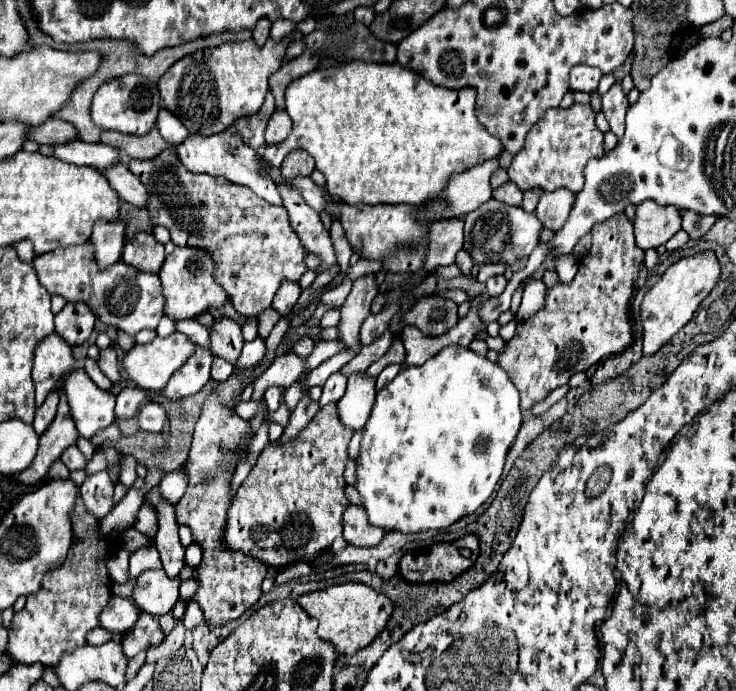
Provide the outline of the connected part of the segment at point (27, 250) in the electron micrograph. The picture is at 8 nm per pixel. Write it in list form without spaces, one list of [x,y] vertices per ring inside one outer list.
[[[20,241],[20,243],[16,243],[14,247],[16,247],[16,251],[18,251],[18,255],[20,255],[22,261],[26,261],[26,263],[32,263],[32,261],[34,261],[36,253],[34,253],[34,249],[32,249],[32,243]]]

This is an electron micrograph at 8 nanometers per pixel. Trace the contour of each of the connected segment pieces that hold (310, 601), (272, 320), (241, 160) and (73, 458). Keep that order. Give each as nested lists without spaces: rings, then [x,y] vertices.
[[[344,583],[332,585],[322,591],[312,591],[298,597],[298,605],[306,611],[308,617],[318,619],[320,639],[332,643],[338,653],[356,653],[364,649],[372,639],[384,629],[386,621],[392,615],[392,601],[384,593],[376,593],[368,585]]]
[[[268,307],[268,309],[260,311],[260,313],[256,315],[256,319],[258,319],[258,333],[260,333],[260,337],[262,337],[262,339],[268,339],[270,331],[272,331],[272,327],[276,325],[276,321],[280,319],[280,315],[278,315],[272,307]]]
[[[224,131],[220,135],[208,135],[208,137],[194,133],[194,135],[188,135],[184,139],[184,143],[180,143],[176,147],[176,151],[180,151],[180,161],[188,167],[188,171],[206,173],[206,175],[214,175],[214,177],[218,177],[218,175],[226,177],[230,183],[252,189],[258,197],[266,199],[268,203],[280,205],[280,193],[276,191],[276,185],[270,179],[264,179],[262,175],[258,175],[256,151],[252,151],[252,147],[248,147],[238,133]]]
[[[76,445],[68,447],[68,449],[60,455],[60,461],[62,461],[70,471],[74,471],[74,469],[84,469],[84,467],[86,467],[86,459],[84,459],[84,455],[80,453],[80,449],[78,449]]]

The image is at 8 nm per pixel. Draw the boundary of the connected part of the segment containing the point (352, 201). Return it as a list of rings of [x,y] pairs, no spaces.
[[[346,63],[342,67],[330,67],[330,69],[316,69],[296,81],[292,81],[286,89],[286,111],[292,119],[292,131],[286,137],[284,143],[280,145],[272,145],[272,147],[264,147],[264,157],[268,163],[281,167],[282,159],[296,149],[302,149],[306,153],[310,153],[316,161],[316,169],[320,173],[324,173],[326,177],[326,189],[340,197],[342,201],[346,201],[348,205],[354,207],[362,207],[362,205],[420,205],[426,199],[430,199],[432,195],[436,195],[438,191],[444,189],[448,177],[452,173],[460,173],[466,171],[468,167],[476,165],[476,163],[484,163],[488,159],[494,159],[496,155],[500,155],[500,141],[494,135],[488,135],[488,131],[478,123],[476,113],[474,113],[474,101],[476,101],[476,91],[468,89],[460,89],[460,91],[452,91],[452,89],[444,89],[444,87],[436,87],[434,83],[424,81],[424,77],[416,75],[414,71],[410,71],[408,67],[402,67],[398,63]]]

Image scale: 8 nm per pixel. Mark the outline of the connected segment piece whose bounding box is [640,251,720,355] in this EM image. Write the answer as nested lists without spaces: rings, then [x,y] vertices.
[[[698,253],[692,257],[684,257],[658,279],[658,283],[644,295],[640,303],[640,317],[642,317],[642,355],[654,355],[664,343],[668,343],[694,315],[702,299],[712,291],[718,283],[720,265],[714,253]]]

